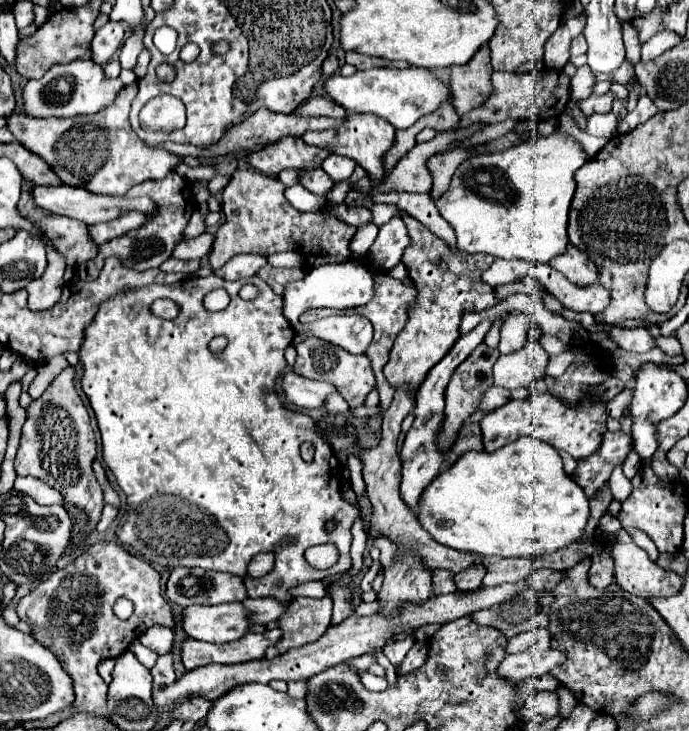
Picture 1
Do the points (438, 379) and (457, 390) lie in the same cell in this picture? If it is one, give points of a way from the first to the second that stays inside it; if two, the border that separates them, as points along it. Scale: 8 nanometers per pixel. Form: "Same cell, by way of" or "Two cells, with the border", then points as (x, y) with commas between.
Two cells, with the border (445, 454), (440, 451), (438, 445), (440, 431), (445, 421), (445, 390), (457, 366), (466, 361), (471, 352), (479, 344), (483, 343)

